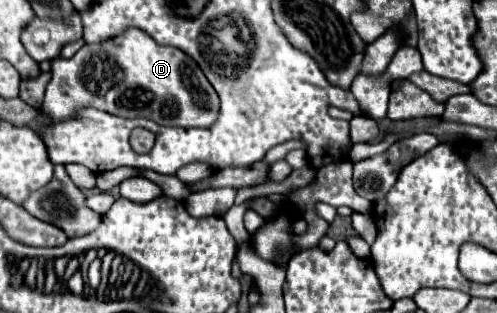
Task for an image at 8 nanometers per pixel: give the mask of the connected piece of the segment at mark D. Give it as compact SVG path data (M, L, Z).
M128 27L112 39L84 45L72 59L56 57L52 61L52 79L46 85L42 109L48 111L54 121L62 121L72 117L80 107L94 107L128 119L146 117L172 127L210 127L218 117L218 95L190 55L176 47L158 45L142 29Z

